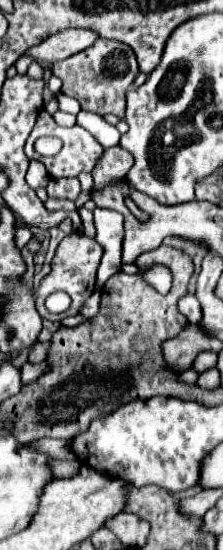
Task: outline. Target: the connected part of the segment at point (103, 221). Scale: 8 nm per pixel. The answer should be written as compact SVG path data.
M95 208L95 241L103 247L103 259L97 271L97 285L103 287L105 281L117 273L122 265L122 245L124 238L123 216L110 209Z

